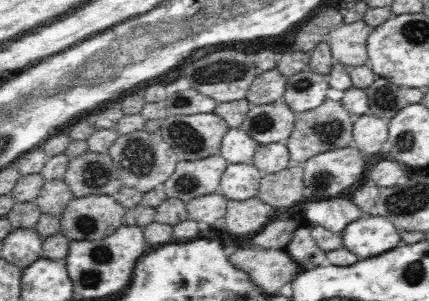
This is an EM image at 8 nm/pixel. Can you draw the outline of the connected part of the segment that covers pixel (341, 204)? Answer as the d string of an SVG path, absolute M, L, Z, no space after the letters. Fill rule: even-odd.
M336 197L305 203L304 217L309 224L322 225L329 231L344 232L354 221L365 217L362 210L348 197Z

